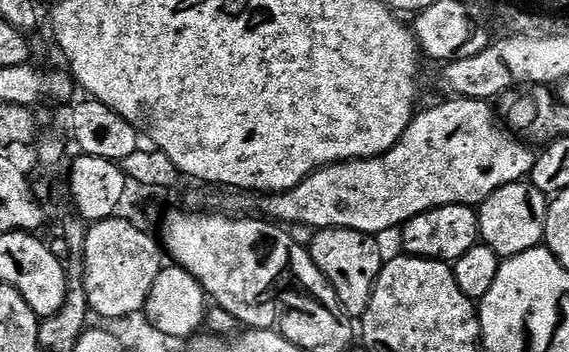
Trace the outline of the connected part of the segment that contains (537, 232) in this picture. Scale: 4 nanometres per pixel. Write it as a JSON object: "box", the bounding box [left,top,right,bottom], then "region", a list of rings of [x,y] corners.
{"box":[478,180,549,259],"region":[[[531,180],[511,182],[498,188],[498,192],[494,192],[478,207],[479,241],[489,246],[495,254],[500,255],[501,259],[513,258],[523,250],[534,249],[544,241],[544,225],[549,201],[549,195],[540,191]]]}

